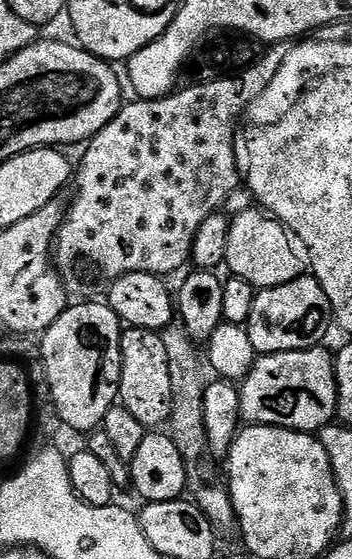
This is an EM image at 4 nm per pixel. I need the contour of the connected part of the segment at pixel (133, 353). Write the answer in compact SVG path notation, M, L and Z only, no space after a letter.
M126 328L121 335L121 391L119 403L139 423L161 427L172 415L171 376L168 370L167 347L162 334L155 329Z

